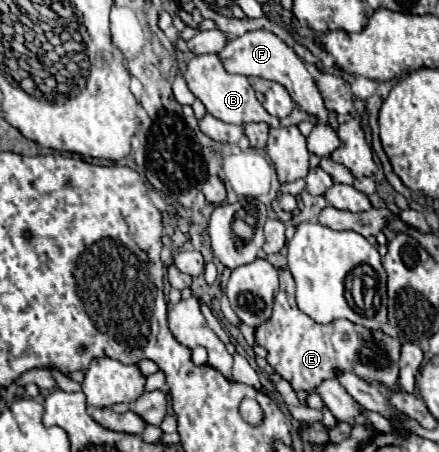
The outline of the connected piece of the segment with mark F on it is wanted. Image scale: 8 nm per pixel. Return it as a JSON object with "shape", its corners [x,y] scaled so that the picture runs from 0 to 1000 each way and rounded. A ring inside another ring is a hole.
{"shape":[[[565,69],[551,82],[519,91],[515,104],[497,117],[497,126],[501,126],[501,135],[506,135],[506,144],[519,162],[547,162],[547,166],[560,166],[560,170],[583,166],[583,170],[601,170],[610,179],[642,184],[656,197],[661,215],[670,219],[670,228],[683,246],[720,259],[720,268],[729,277],[756,281],[761,290],[774,281],[770,254],[738,232],[738,219],[733,219],[702,148],[692,144],[692,135],[679,131],[679,122],[665,108],[656,108],[647,100],[647,91],[633,86],[629,77],[620,77],[615,69]]]}

